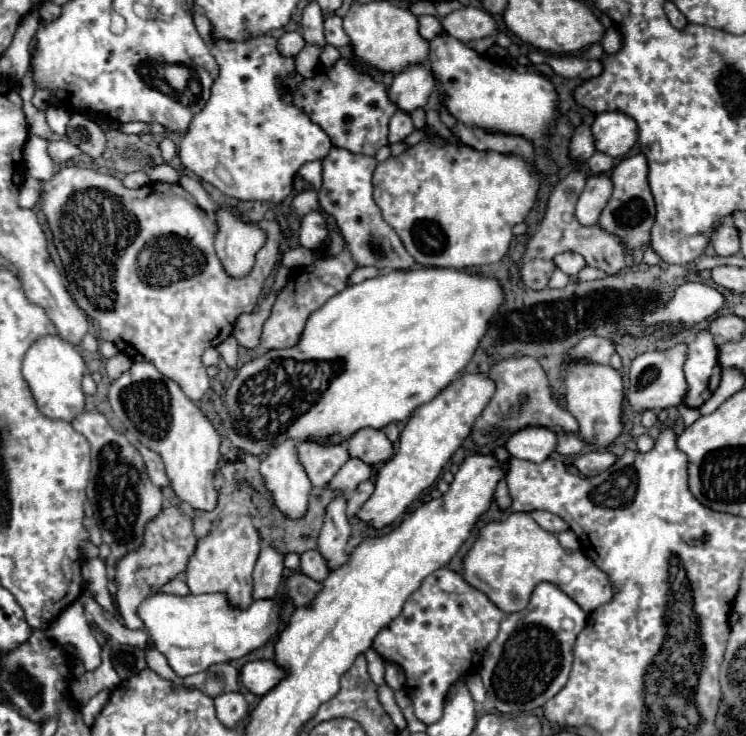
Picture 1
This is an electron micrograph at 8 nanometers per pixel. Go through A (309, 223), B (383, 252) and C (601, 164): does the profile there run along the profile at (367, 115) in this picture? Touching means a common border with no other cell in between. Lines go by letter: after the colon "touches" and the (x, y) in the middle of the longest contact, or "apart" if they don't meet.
A: apart
B: touches (352, 151)
C: apart

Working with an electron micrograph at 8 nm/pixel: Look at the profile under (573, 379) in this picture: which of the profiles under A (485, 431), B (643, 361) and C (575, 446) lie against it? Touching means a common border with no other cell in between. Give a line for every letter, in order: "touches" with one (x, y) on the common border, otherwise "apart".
A: touches (574, 417)
B: touches (624, 388)
C: touches (580, 437)

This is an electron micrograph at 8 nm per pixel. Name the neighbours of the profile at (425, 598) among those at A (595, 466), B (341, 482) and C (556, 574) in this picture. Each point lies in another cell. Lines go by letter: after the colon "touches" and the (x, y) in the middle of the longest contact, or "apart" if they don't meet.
A: apart
B: apart
C: touches (484, 593)

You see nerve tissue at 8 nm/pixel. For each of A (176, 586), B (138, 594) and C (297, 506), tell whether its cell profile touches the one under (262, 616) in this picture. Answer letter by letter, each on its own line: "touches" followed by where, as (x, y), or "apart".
A: touches (174, 594)
B: touches (138, 608)
C: apart

